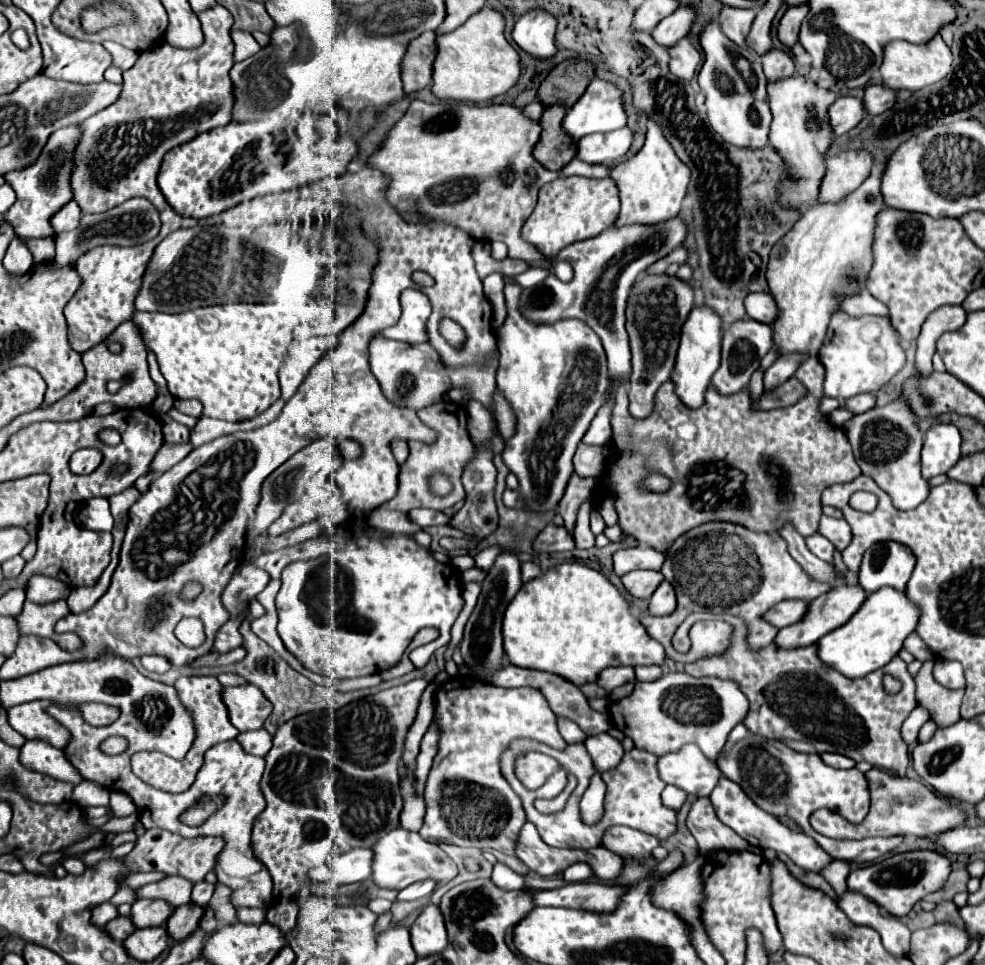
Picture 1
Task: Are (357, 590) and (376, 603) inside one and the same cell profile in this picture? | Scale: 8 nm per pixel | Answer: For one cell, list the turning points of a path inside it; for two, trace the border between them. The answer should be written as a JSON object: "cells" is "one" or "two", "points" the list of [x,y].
{"cells":"one","points":[[369,590]]}

